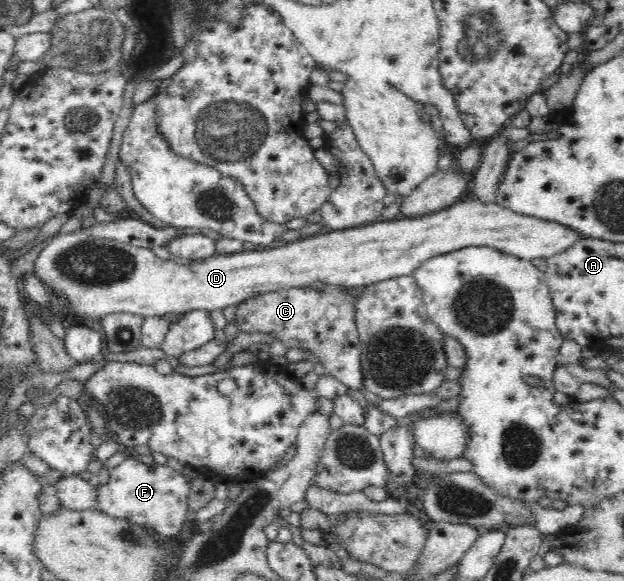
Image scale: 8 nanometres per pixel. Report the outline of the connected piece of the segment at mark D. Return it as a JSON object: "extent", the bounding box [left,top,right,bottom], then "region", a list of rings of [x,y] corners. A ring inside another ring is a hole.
{"extent":[34,196,585,319],"region":[[[467,196],[466,198],[463,198],[462,201],[455,203],[454,205],[450,205],[448,208],[438,210],[433,214],[426,214],[425,216],[418,216],[416,218],[399,217],[392,220],[384,219],[382,222],[373,222],[372,224],[357,226],[356,228],[334,230],[329,233],[316,233],[315,235],[309,237],[304,236],[302,239],[297,239],[295,242],[277,244],[266,249],[257,248],[255,250],[250,250],[250,253],[246,253],[246,251],[244,251],[244,253],[233,254],[217,253],[216,255],[212,255],[204,260],[191,261],[185,265],[179,265],[174,262],[173,259],[161,259],[158,255],[156,255],[156,253],[152,252],[150,248],[138,247],[122,243],[121,241],[112,241],[110,239],[104,239],[103,237],[94,237],[93,235],[89,235],[88,233],[84,233],[79,230],[70,233],[60,233],[59,235],[52,236],[49,240],[42,244],[41,251],[38,253],[36,261],[34,261],[34,274],[36,274],[36,276],[44,282],[44,284],[50,286],[50,288],[52,288],[58,296],[68,299],[68,301],[70,301],[70,305],[72,305],[72,309],[76,309],[76,313],[78,313],[78,315],[84,315],[84,317],[94,317],[94,319],[96,319],[96,317],[104,318],[106,315],[114,313],[118,313],[120,315],[130,313],[132,315],[148,318],[165,316],[168,313],[183,314],[184,312],[192,310],[208,310],[211,312],[217,309],[224,309],[230,305],[239,306],[242,304],[242,301],[246,301],[246,299],[250,299],[250,297],[256,297],[256,295],[264,295],[264,293],[278,291],[278,289],[290,289],[292,287],[312,285],[315,281],[322,281],[322,283],[326,283],[327,285],[345,285],[345,287],[348,288],[356,288],[360,285],[366,286],[378,281],[386,281],[394,277],[412,275],[414,270],[418,269],[418,266],[422,262],[428,261],[430,257],[436,257],[438,254],[450,253],[454,250],[464,249],[465,247],[470,246],[486,246],[499,249],[501,252],[510,253],[510,255],[514,255],[520,259],[532,260],[540,259],[540,257],[548,259],[548,257],[552,257],[554,255],[558,255],[558,253],[562,253],[562,251],[566,251],[566,249],[568,249],[571,245],[578,243],[578,241],[582,241],[584,238],[585,236],[578,234],[578,232],[574,232],[574,229],[564,224],[559,224],[558,222],[550,220],[538,219],[532,216],[522,216],[519,213],[514,213],[511,209],[506,209],[505,207],[498,205],[497,203],[485,203],[477,198]]]}

